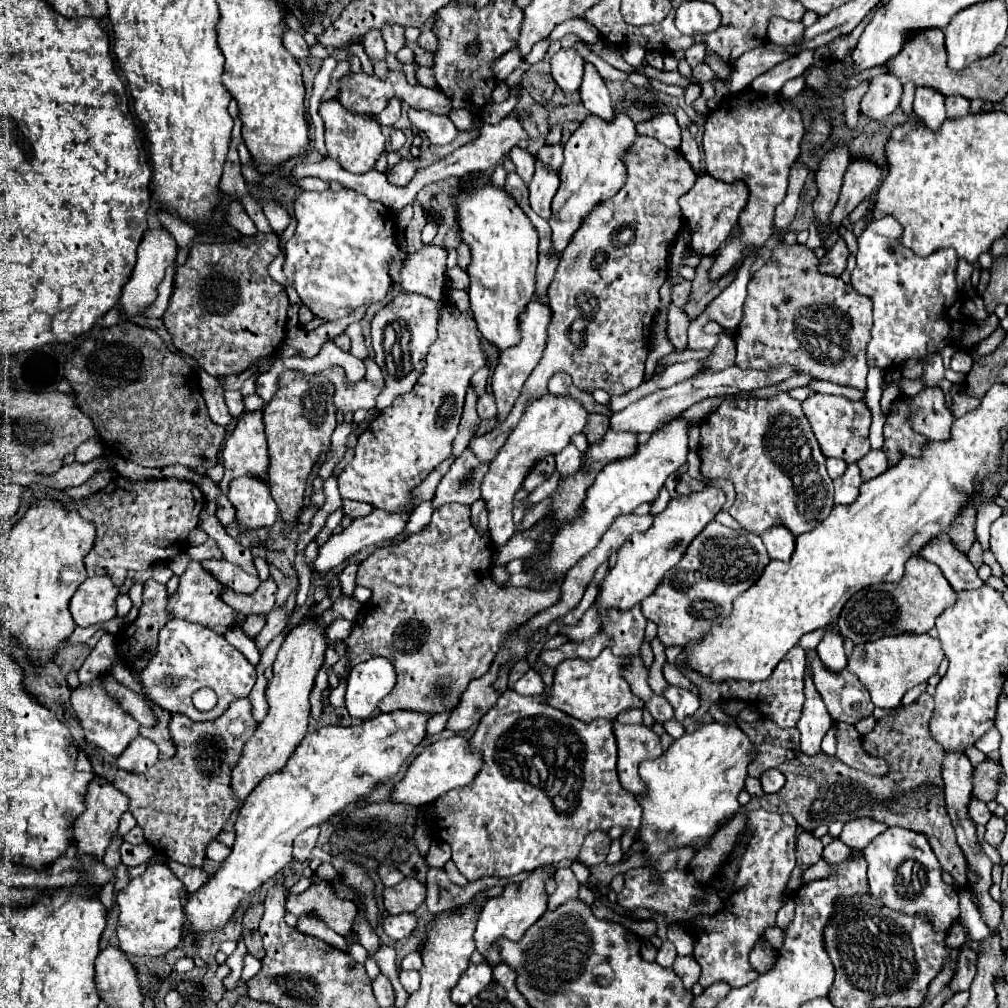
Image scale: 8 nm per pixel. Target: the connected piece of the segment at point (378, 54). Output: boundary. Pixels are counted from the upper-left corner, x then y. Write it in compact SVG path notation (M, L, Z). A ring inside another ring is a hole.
M369 30L369 34L365 34L365 52L371 60L383 60L385 58L385 42L381 38L379 30Z

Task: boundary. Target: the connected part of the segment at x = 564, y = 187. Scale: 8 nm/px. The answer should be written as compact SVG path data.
M617 112L611 122L605 122L597 116L589 116L565 144L565 162L559 170L561 186L553 198L553 214L549 220L553 230L553 252L557 256L561 256L561 252L577 232L583 218L593 210L593 206L597 206L603 200L609 200L625 184L625 164L621 162L621 156L633 144L635 138L637 130L633 120L627 114Z

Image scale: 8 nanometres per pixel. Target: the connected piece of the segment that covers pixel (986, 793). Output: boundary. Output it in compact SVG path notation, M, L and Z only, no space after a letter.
M985 760L973 768L973 790L971 798L991 802L997 790L997 778L1003 774L1003 768L995 760Z

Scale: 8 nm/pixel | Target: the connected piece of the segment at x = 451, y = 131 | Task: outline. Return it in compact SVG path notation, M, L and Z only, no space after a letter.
M411 108L409 122L411 122L413 132L423 132L433 146L445 146L459 134L459 130L449 120L449 116L429 114L427 110L413 110Z

